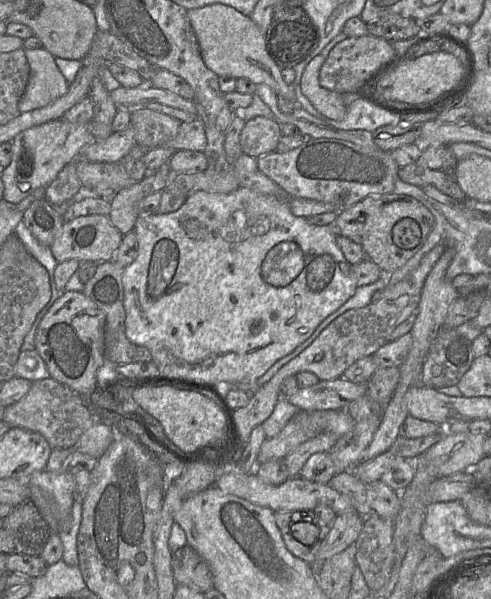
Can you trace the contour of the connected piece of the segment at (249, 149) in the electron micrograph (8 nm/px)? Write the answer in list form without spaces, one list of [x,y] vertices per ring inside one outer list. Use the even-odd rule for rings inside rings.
[[[257,116],[245,122],[240,146],[244,154],[256,159],[274,152],[281,136],[276,119]]]

